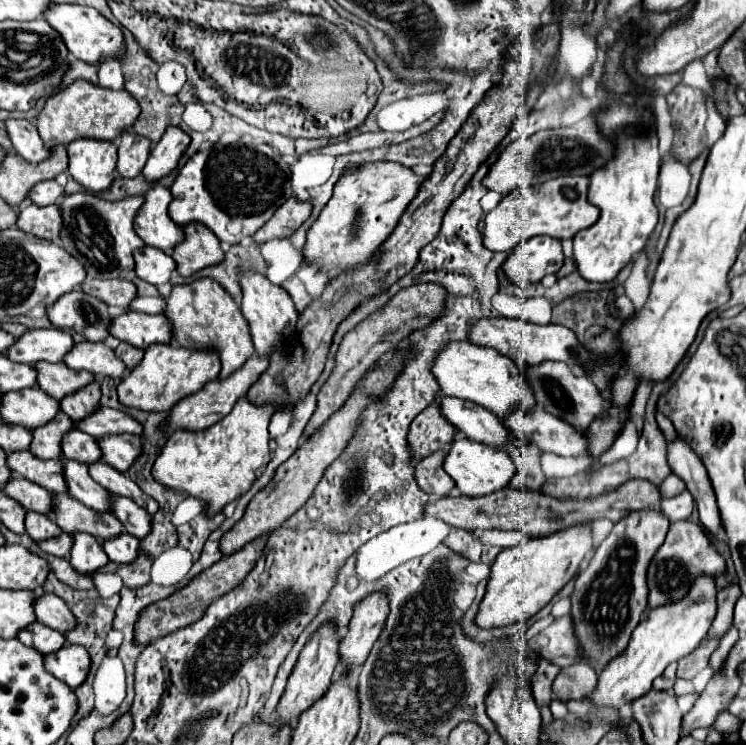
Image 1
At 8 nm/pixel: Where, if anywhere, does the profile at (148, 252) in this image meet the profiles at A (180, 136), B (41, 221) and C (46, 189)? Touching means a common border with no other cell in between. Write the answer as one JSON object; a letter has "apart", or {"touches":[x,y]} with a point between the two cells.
{"A":"apart","B":"apart","C":"apart"}

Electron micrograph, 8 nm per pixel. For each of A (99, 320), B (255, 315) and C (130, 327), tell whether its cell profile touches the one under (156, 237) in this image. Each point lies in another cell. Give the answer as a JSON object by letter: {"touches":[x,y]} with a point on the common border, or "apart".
{"A":"apart","B":"apart","C":"apart"}

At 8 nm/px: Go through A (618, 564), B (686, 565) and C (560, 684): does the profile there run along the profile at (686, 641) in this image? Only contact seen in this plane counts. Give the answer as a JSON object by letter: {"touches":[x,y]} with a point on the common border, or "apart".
{"A":{"touches":[627,644]},"B":{"touches":[685,594]},"C":{"touches":[596,686]}}

